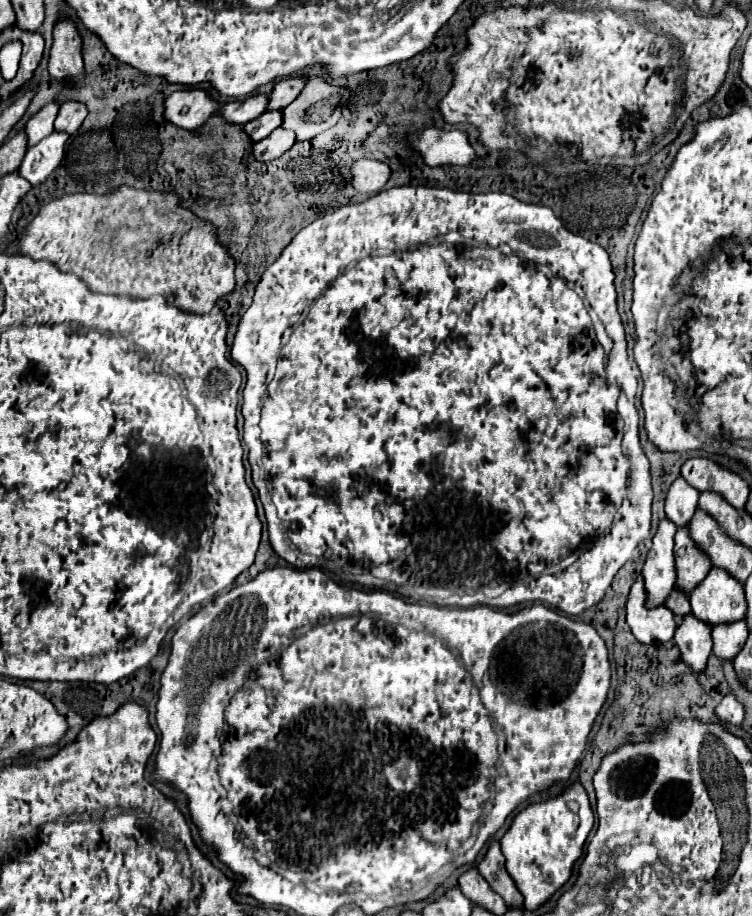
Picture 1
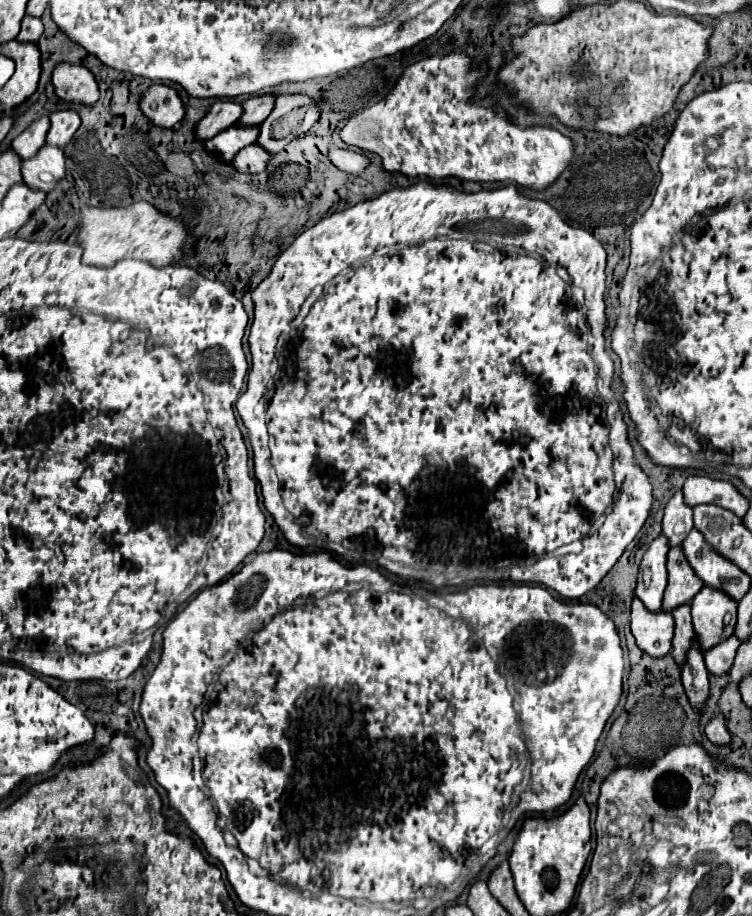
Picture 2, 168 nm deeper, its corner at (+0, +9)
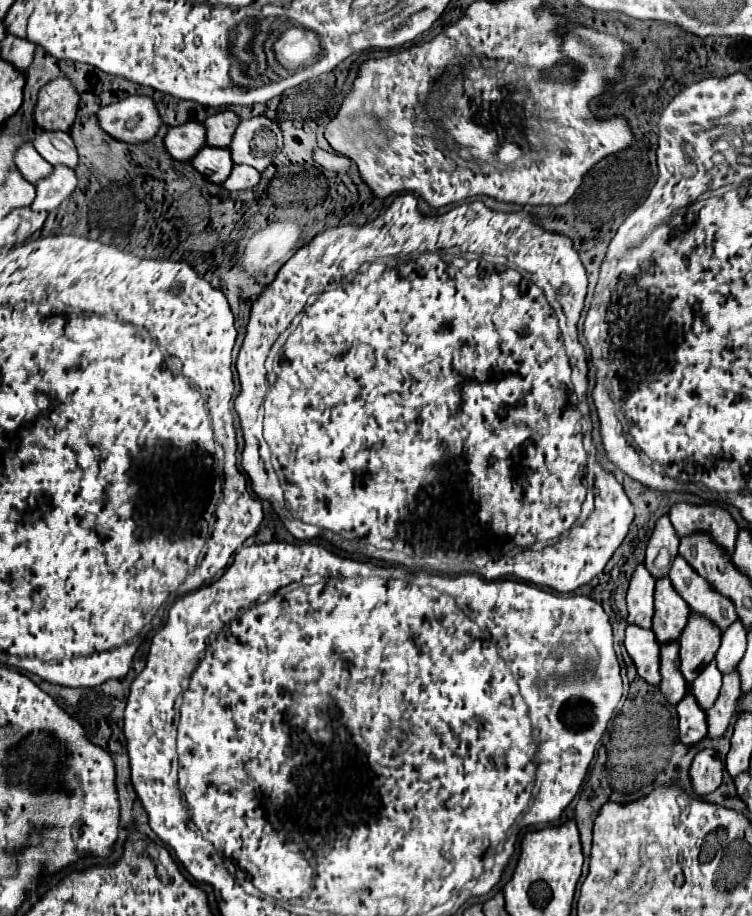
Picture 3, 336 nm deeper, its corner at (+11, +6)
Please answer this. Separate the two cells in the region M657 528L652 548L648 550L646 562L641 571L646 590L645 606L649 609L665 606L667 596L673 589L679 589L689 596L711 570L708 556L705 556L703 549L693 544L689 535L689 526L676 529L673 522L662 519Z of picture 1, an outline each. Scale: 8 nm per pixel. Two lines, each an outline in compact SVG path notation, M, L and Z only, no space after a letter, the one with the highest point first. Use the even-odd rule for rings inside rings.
M662 519L657 528L652 541L652 548L648 550L646 562L641 571L641 578L644 580L644 589L646 590L645 606L649 609L665 606L667 596L669 593L672 593L674 583L676 583L675 557L673 550L677 529L673 522L670 522L668 519Z
M689 526L677 529L673 551L676 570L674 589L679 589L689 596L700 581L710 573L709 558L705 556L703 549L693 544L689 535Z

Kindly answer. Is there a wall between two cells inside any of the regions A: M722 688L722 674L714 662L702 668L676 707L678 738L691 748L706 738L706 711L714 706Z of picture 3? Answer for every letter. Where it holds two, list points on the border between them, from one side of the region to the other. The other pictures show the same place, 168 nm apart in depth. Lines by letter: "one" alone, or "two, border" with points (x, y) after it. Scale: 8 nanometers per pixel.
A: two, border (689, 685), (690, 692), (696, 703), (705, 711)

